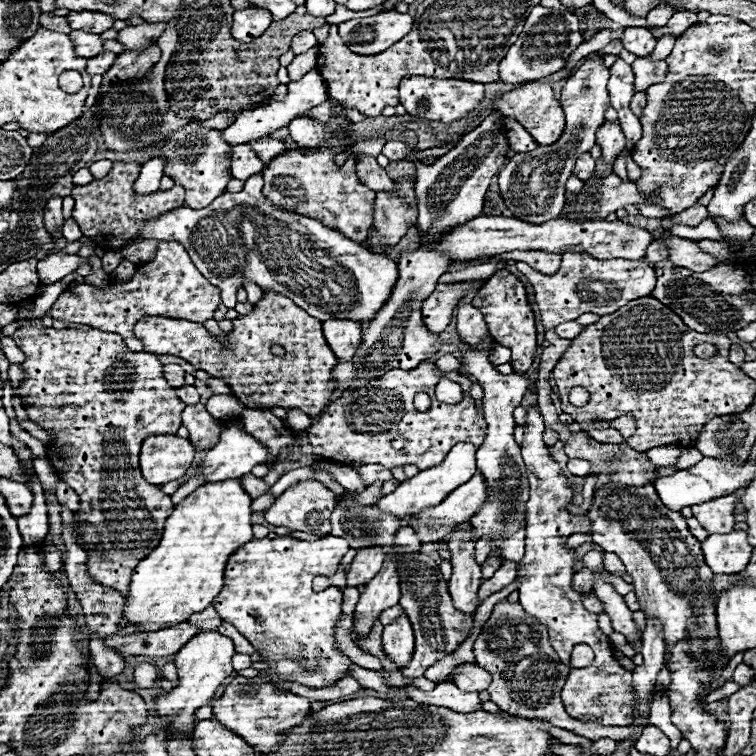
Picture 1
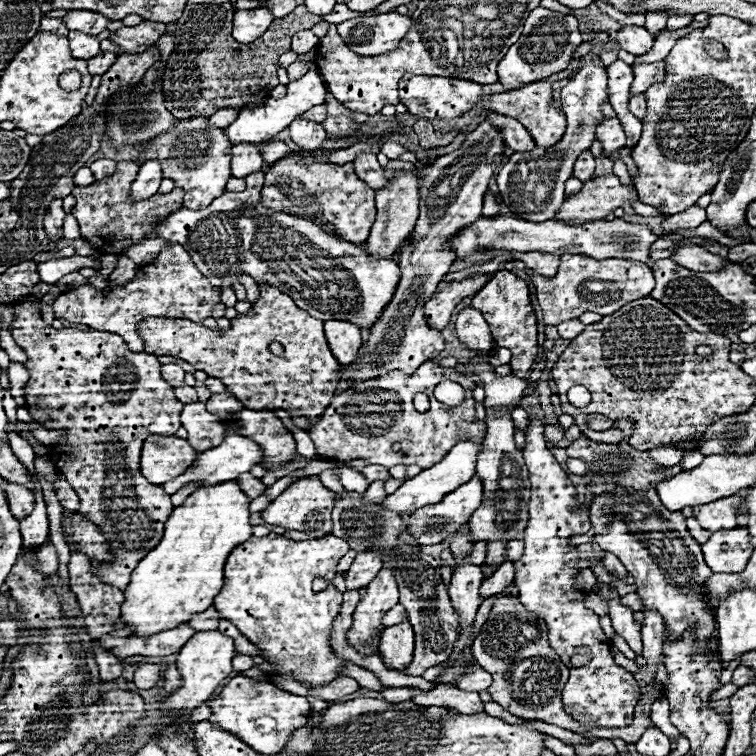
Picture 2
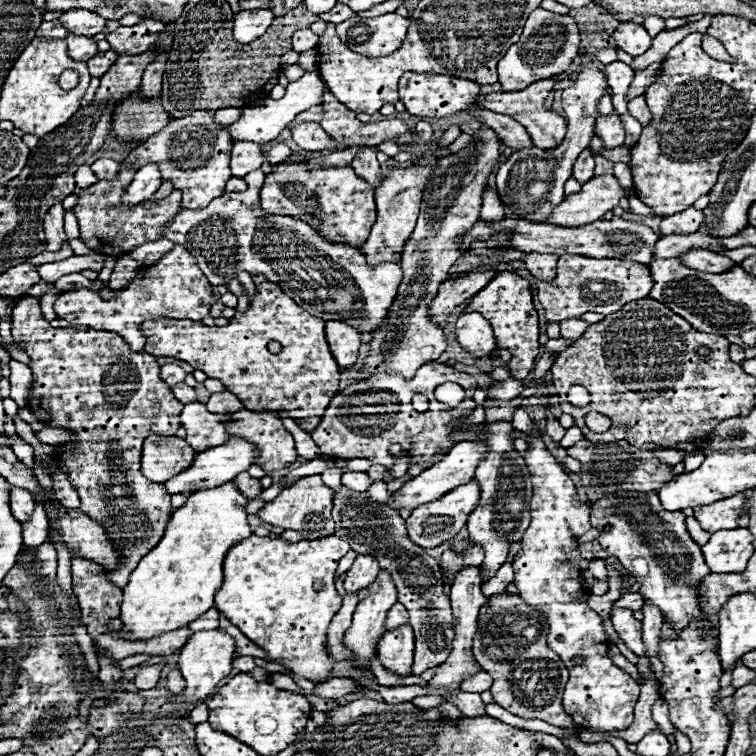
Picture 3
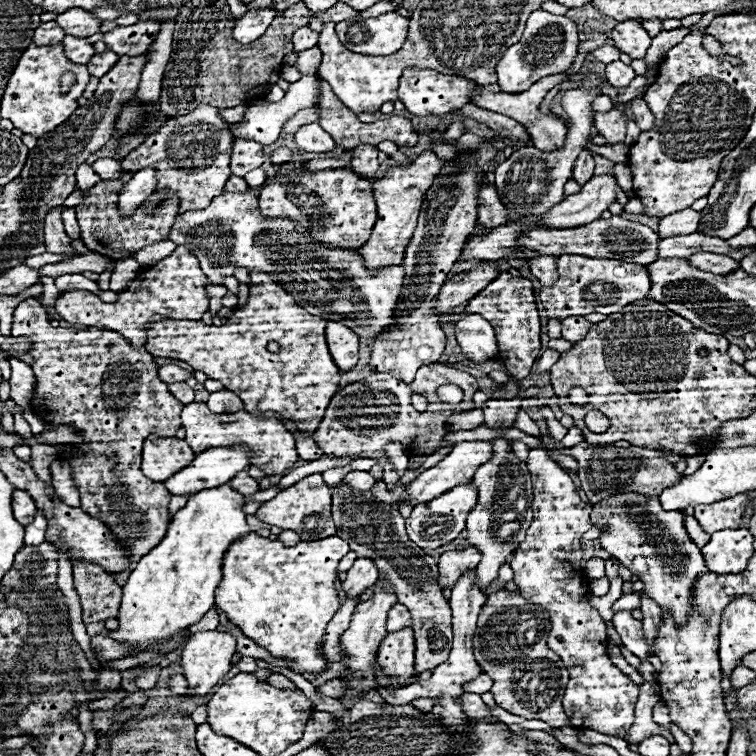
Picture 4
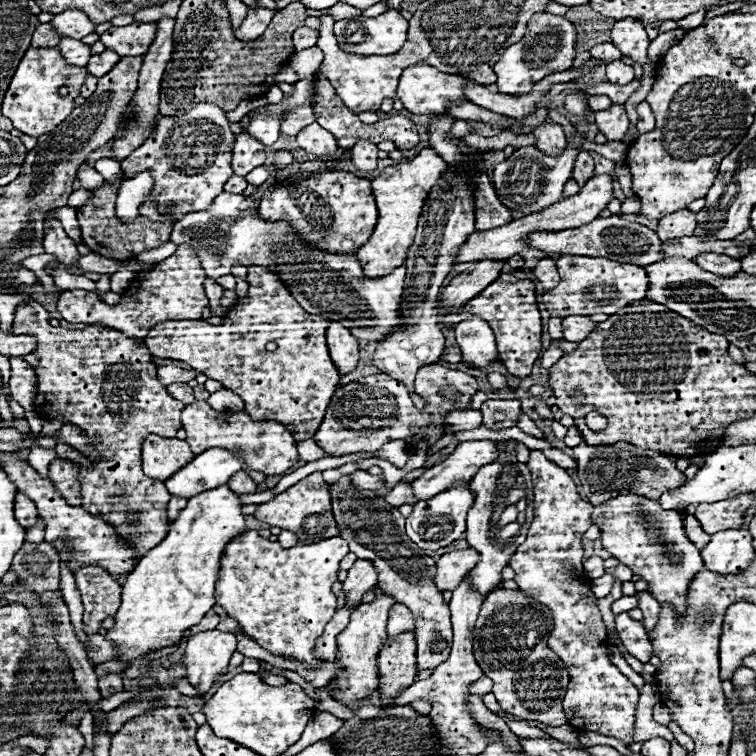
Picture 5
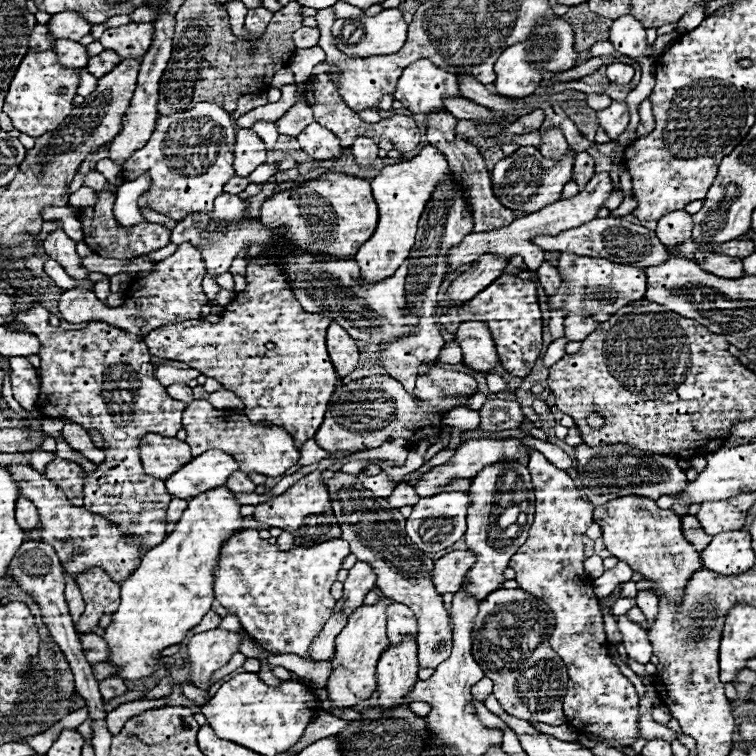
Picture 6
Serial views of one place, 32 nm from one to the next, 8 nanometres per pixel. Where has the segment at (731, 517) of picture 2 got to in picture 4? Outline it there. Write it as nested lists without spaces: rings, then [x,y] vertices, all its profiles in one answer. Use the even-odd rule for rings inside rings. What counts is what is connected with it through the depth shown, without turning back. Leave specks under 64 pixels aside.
[[[736,494],[714,504],[698,504],[694,508],[694,516],[708,534],[724,528],[740,528],[744,510],[750,502],[752,498],[748,494]]]

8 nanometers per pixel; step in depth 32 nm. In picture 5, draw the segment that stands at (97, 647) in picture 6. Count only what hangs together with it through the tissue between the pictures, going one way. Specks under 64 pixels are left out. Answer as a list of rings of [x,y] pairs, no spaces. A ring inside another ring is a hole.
[[[92,634],[86,640],[86,654],[92,664],[100,664],[106,660],[112,660],[116,656],[116,650],[114,650],[112,642],[108,642],[104,636]]]

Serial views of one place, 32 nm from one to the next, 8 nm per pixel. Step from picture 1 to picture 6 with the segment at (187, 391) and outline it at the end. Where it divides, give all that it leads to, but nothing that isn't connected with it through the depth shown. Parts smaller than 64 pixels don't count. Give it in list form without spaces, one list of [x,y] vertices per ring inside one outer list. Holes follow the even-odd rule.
[[[174,382],[174,384],[166,386],[166,392],[168,392],[172,398],[182,400],[182,402],[186,402],[186,404],[194,400],[194,398],[192,398],[192,388],[188,388],[186,384],[180,384],[180,382]]]

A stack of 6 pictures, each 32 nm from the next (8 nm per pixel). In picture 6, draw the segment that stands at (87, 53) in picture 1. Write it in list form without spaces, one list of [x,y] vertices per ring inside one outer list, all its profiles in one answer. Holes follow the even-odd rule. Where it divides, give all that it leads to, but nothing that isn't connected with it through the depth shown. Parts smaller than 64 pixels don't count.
[[[56,40],[56,46],[52,48],[58,56],[58,62],[62,68],[84,68],[84,64],[88,64],[86,58],[86,48],[78,42],[72,40]]]

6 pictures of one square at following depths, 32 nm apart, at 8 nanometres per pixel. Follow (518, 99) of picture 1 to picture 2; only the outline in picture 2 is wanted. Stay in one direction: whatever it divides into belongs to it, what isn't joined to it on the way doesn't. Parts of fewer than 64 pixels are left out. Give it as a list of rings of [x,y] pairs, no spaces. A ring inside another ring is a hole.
[[[538,80],[538,82],[532,82],[532,84],[524,86],[524,88],[520,88],[520,90],[510,90],[510,92],[486,96],[484,106],[486,106],[486,110],[492,110],[496,114],[504,114],[504,116],[512,116],[512,118],[520,120],[520,124],[526,126],[526,130],[534,138],[536,146],[540,146],[540,148],[550,148],[552,144],[560,142],[562,136],[564,136],[566,118],[552,104],[552,82]]]

